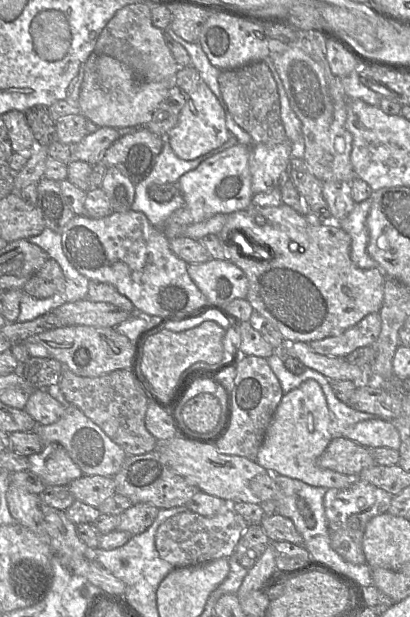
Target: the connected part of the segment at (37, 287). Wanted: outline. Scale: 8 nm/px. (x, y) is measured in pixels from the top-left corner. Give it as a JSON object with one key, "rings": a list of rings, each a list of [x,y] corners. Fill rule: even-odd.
{"rings":[[[52,258],[25,283],[24,293],[37,299],[51,297],[65,288],[65,277],[60,265]]]}

